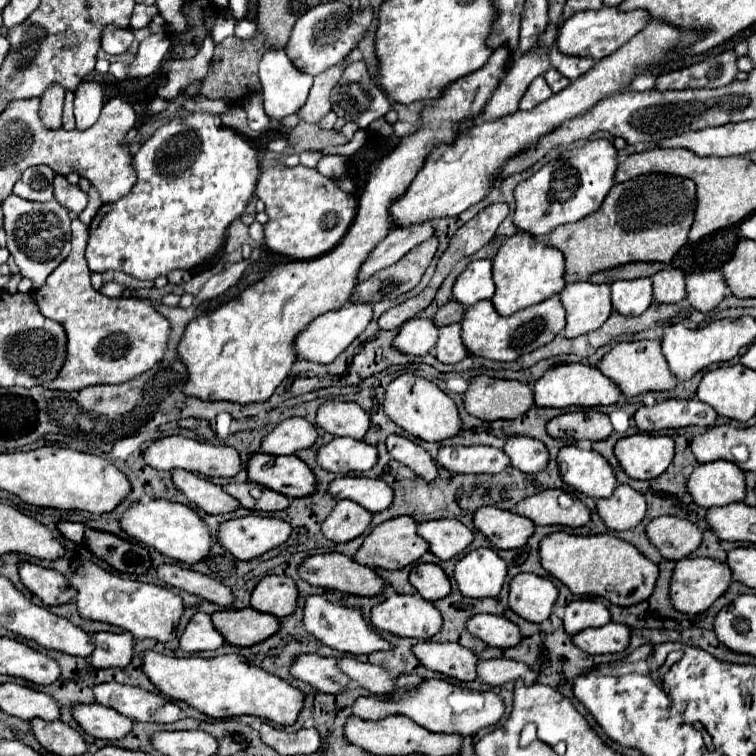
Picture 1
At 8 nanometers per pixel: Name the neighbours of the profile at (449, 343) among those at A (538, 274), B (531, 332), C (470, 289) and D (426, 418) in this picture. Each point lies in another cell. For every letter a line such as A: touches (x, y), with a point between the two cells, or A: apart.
A: apart
B: touches (462, 340)
C: apart
D: apart

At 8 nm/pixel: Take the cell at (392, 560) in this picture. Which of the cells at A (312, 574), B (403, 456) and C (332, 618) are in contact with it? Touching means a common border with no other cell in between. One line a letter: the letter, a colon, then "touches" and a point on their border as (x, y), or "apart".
A: touches (361, 563)
B: apart
C: apart

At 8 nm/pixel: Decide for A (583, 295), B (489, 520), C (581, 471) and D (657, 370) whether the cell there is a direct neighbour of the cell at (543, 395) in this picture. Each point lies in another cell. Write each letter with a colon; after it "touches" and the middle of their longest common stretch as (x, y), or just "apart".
A: apart
B: apart
C: apart
D: touches (611, 381)

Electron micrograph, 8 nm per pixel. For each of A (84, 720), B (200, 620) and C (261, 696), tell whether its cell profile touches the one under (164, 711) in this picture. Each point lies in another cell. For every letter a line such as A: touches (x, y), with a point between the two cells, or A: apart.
A: touches (114, 709)
B: apart
C: touches (169, 698)

